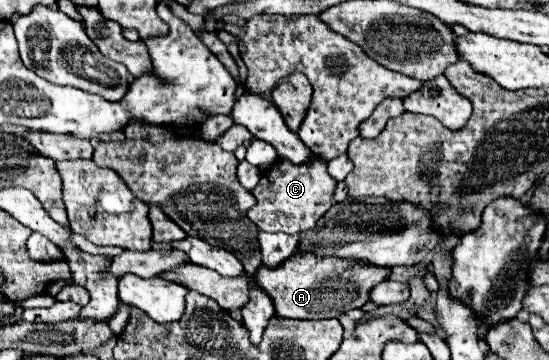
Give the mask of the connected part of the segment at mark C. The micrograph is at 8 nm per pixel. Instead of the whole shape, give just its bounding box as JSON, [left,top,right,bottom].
[249,154,337,234]

